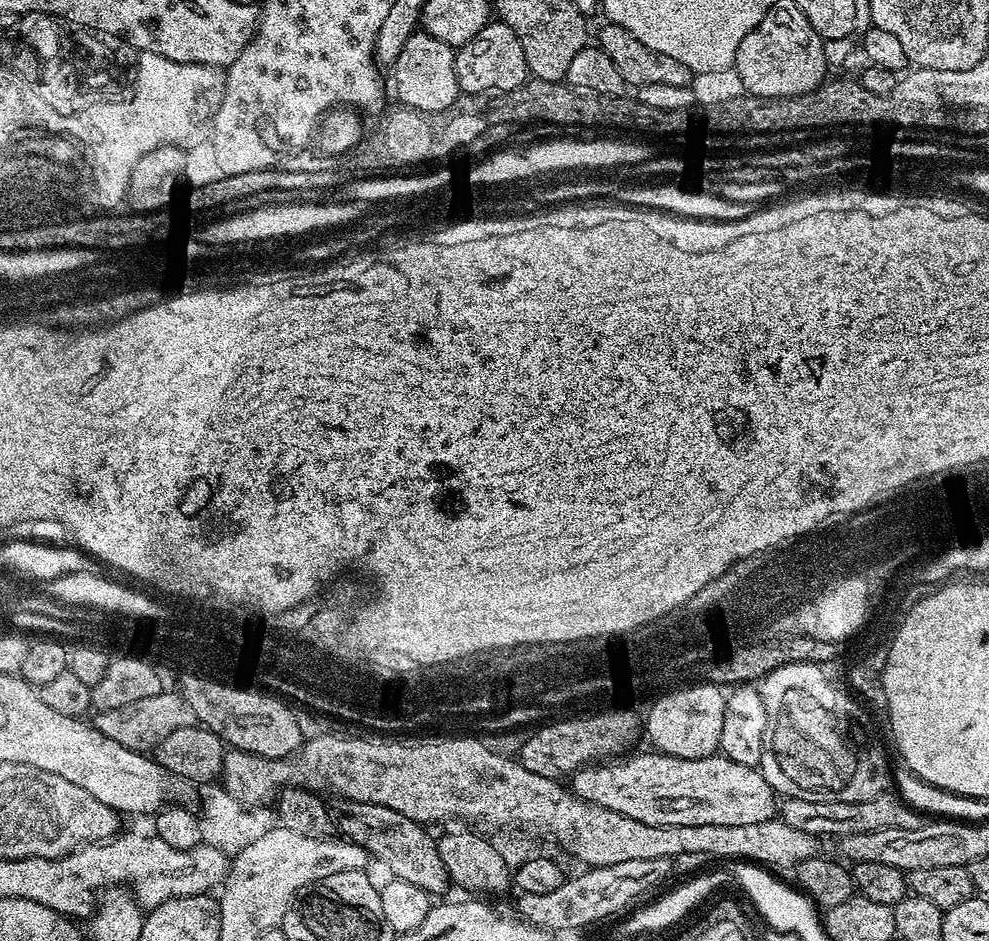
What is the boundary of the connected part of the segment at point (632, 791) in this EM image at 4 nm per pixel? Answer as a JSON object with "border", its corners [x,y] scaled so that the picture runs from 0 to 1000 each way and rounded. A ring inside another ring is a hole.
{"border":[[[656,800],[643,801],[632,809],[625,806],[609,813],[590,814],[579,821],[577,838],[588,849],[615,858],[657,878],[748,878],[780,871],[786,864],[786,845],[767,817],[750,814],[731,801],[712,803],[710,807],[686,807],[671,800]]]}

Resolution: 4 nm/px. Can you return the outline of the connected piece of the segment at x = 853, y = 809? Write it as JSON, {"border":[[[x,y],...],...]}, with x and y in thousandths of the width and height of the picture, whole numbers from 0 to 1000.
{"border":[[[895,842],[877,852],[859,853],[839,851],[837,853],[815,852],[814,849],[796,847],[789,857],[789,869],[802,881],[811,882],[824,891],[845,888],[852,891],[859,886],[880,885],[890,881],[930,881],[933,870],[905,843]]]}

